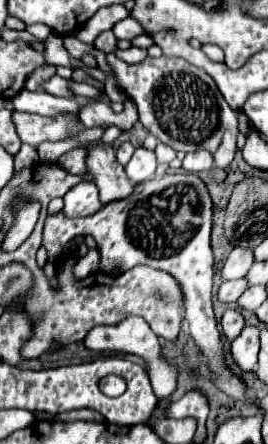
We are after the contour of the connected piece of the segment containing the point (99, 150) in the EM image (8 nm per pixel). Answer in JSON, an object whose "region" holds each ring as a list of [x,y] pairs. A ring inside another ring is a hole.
{"region":[[[89,143],[89,157],[87,157],[87,171],[95,177],[95,185],[99,189],[99,199],[103,205],[127,199],[135,185],[125,175],[123,165],[115,159],[115,149],[103,143]]]}

